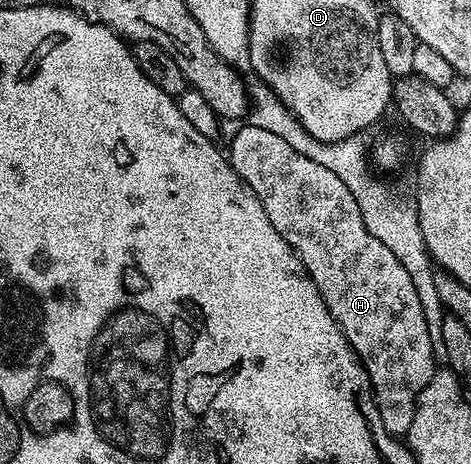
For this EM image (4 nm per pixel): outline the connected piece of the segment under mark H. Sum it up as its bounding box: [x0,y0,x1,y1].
[226,122,438,438]

